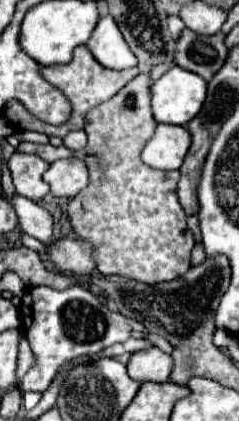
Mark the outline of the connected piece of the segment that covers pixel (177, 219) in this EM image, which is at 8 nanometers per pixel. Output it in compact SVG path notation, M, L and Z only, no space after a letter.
M148 74L136 76L130 84L126 84L114 98L108 102L96 106L88 112L86 126L88 134L88 146L80 152L70 152L66 146L54 148L52 144L32 144L32 142L20 142L16 148L18 152L36 154L46 162L58 160L58 158L82 158L88 164L90 170L90 186L84 188L76 198L72 198L68 206L68 216L72 220L72 230L76 230L78 236L90 240L96 248L96 266L98 272L104 276L118 274L126 278L134 278L146 284L166 282L174 280L186 274L190 268L190 252L194 248L194 236L186 226L186 214L178 202L176 196L176 184L180 178L180 172L160 172L150 166L146 166L140 158L140 152L148 138L152 138L156 130L156 120L152 116L150 108L150 94L148 94Z

